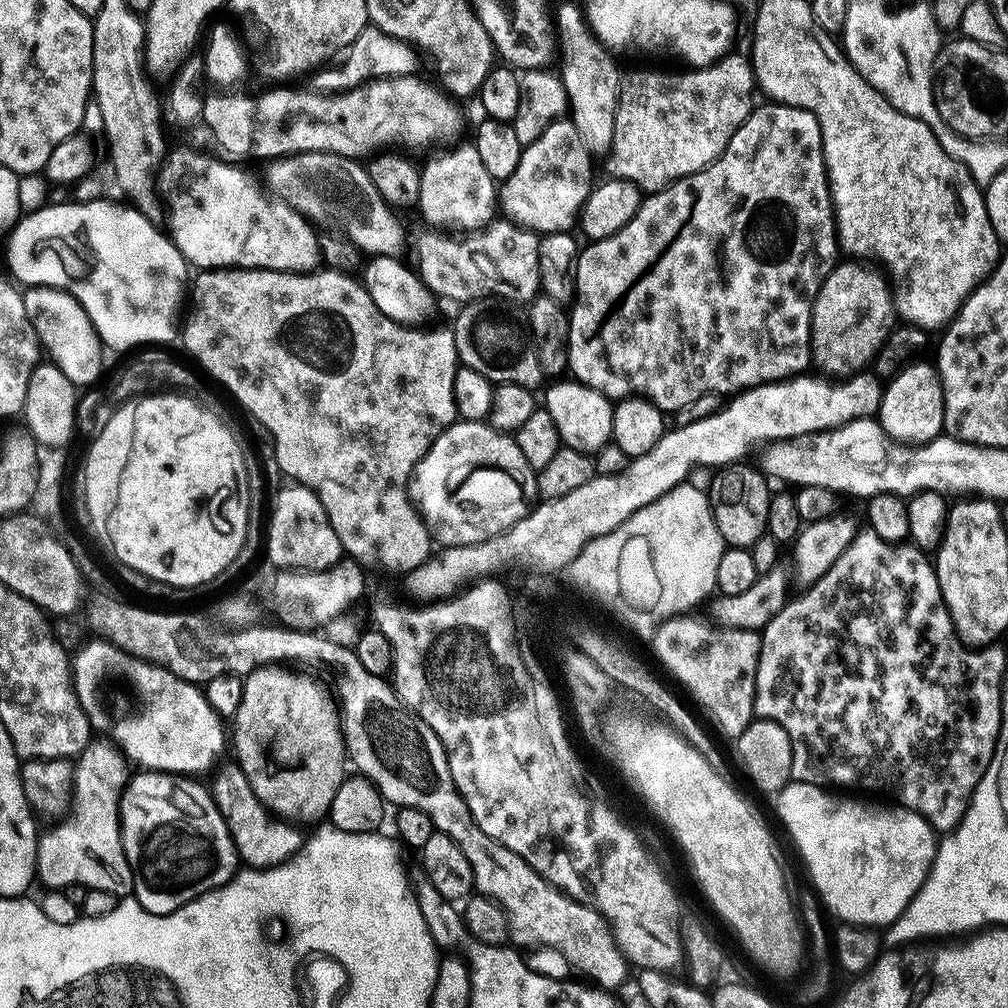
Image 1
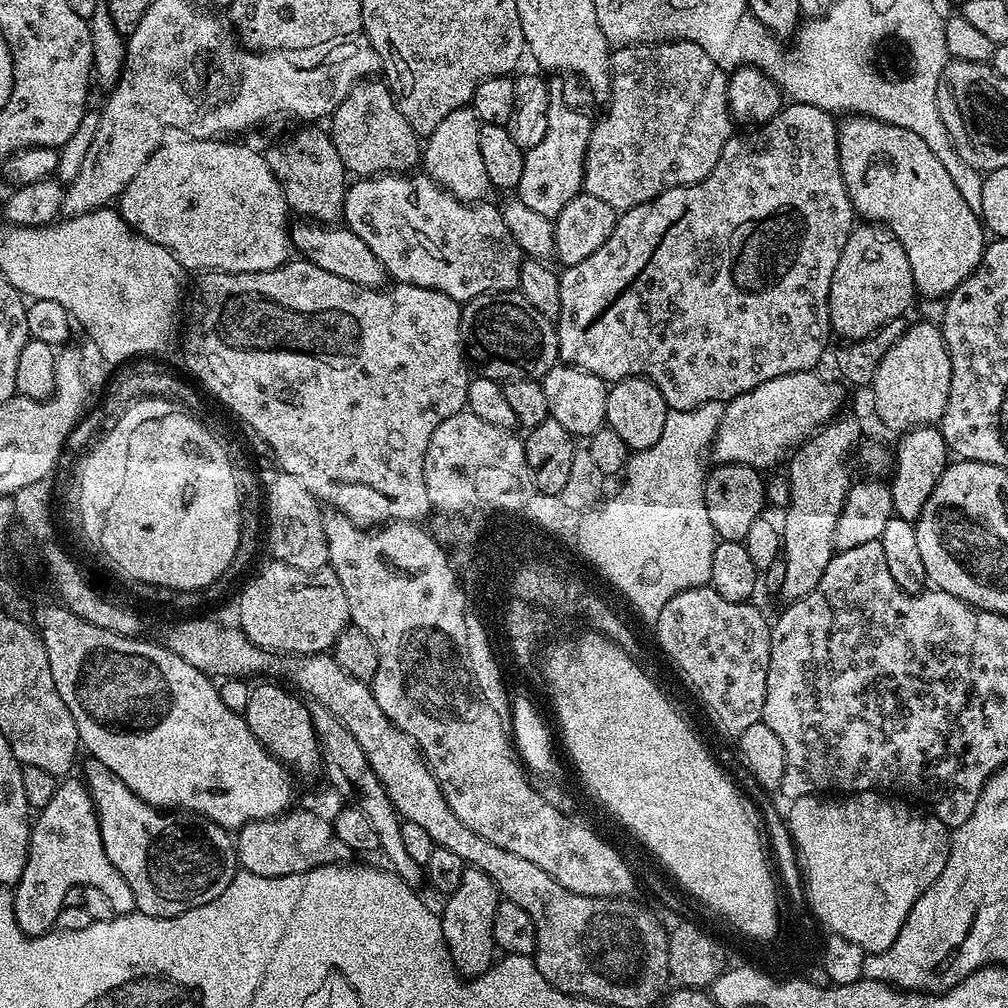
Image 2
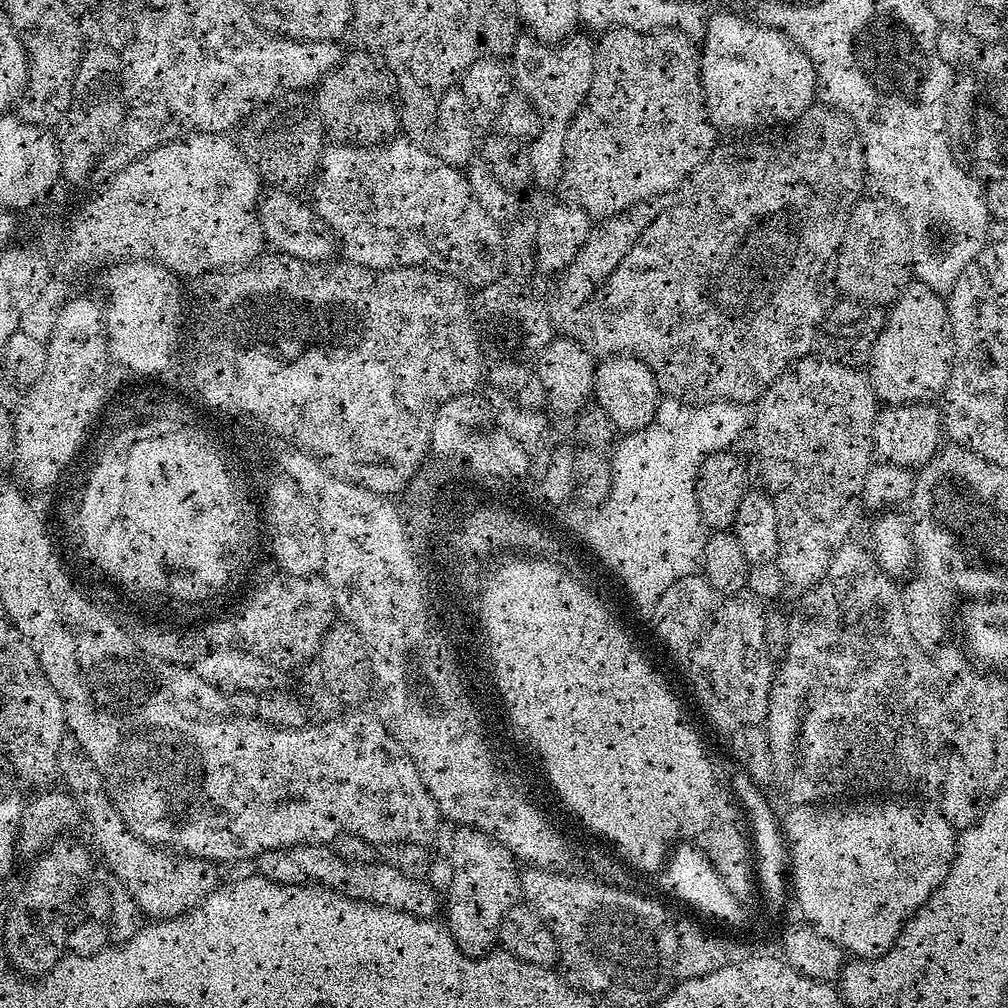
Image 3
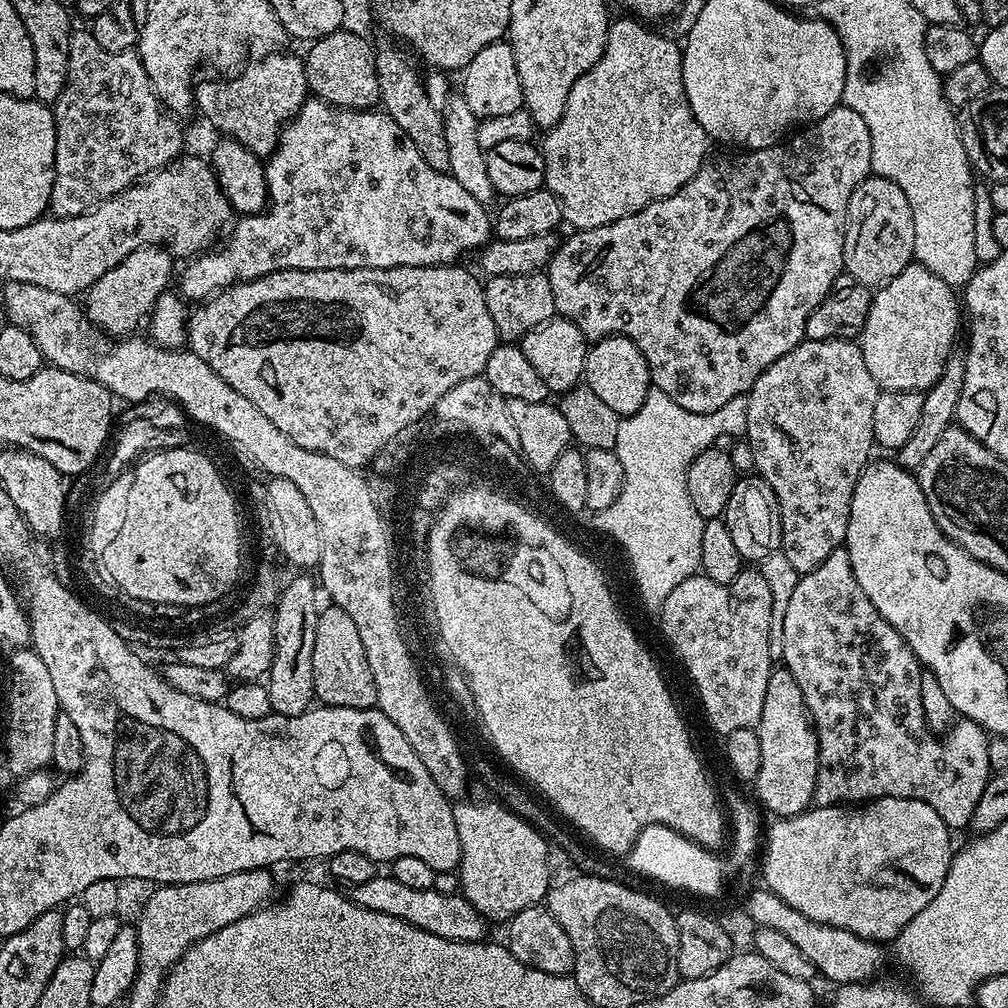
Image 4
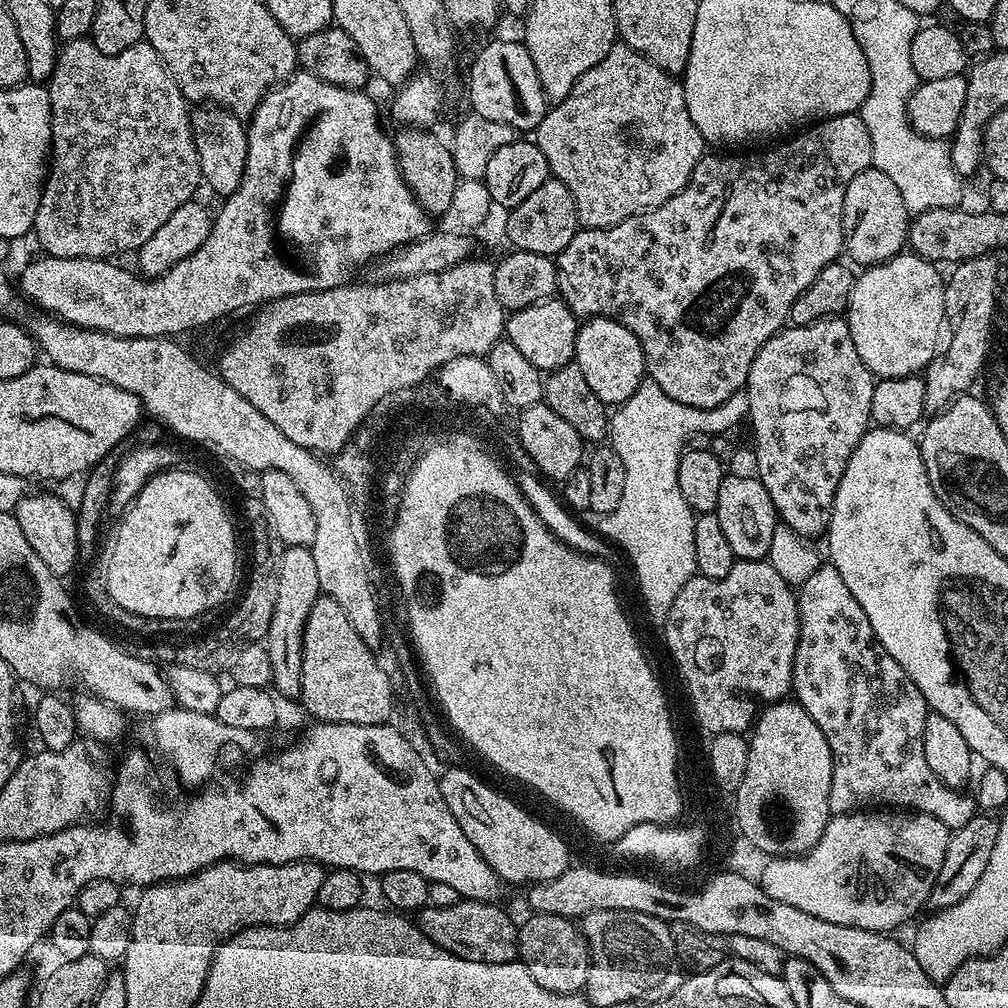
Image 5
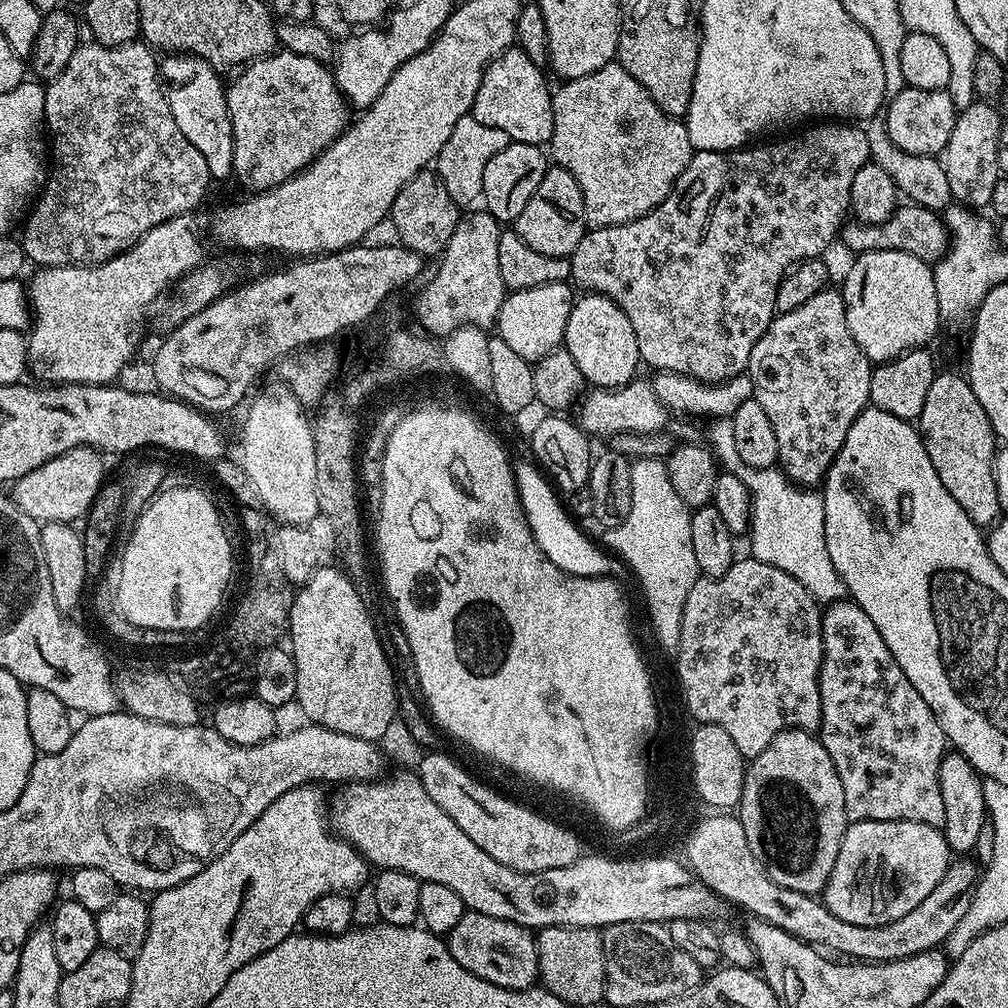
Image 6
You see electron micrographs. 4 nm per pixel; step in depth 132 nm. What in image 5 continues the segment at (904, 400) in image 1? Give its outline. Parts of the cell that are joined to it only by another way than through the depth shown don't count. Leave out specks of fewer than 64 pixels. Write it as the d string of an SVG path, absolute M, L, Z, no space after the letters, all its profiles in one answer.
M901 254L881 264L873 264L863 269L864 273L856 276L856 285L850 294L850 302L846 309L846 319L850 326L850 338L854 338L854 346L858 350L858 358L866 362L873 377L902 378L923 373L938 354L942 344L944 318L944 281L945 277L935 263L923 260L915 254Z

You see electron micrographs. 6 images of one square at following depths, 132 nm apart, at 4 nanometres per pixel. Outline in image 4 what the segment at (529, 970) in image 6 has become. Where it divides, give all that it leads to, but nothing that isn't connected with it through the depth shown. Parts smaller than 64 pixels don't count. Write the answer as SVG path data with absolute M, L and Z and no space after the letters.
M377 874L370 882L353 884L350 888L350 899L366 910L374 910L382 914L390 914L390 918L398 918L402 922L410 922L410 926L418 926L426 930L426 934L438 934L438 938L446 938L454 942L483 941L486 921L474 906L462 894L442 894L435 888L430 890L414 890L398 882L390 874Z

